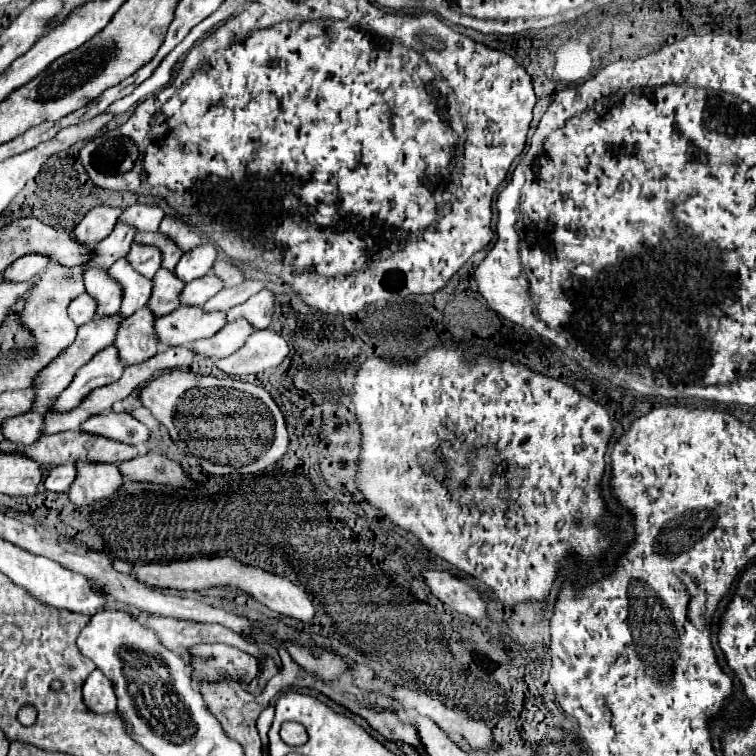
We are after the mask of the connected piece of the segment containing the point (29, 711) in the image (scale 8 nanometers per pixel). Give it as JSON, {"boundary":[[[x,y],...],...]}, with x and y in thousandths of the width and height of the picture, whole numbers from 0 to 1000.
{"boundary":[[[32,934],[22,943],[22,951],[29,959],[44,959],[48,948],[49,940],[42,934]]]}

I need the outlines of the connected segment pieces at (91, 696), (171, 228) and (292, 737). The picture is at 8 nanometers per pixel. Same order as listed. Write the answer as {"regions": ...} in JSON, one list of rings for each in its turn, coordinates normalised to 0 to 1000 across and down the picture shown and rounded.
{"regions":[[[[130,886],[114,897],[114,934],[127,944],[153,942],[153,918],[148,902]]],[[[222,286],[212,296],[212,307],[220,310],[241,333],[249,333],[249,331],[267,323],[267,315],[262,310],[257,310],[249,299],[243,299],[241,294],[235,294],[230,288],[222,288]]],[[[376,955],[370,971],[378,971],[378,981],[384,987],[399,987],[405,981],[405,966],[392,955]]]]}

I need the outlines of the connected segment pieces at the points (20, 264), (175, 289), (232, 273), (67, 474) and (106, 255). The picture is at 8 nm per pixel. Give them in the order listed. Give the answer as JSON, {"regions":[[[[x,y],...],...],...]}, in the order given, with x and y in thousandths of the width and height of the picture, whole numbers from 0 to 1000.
{"regions":[[[[34,336],[29,341],[24,341],[21,347],[16,347],[8,357],[5,357],[5,370],[21,370],[21,373],[32,373],[40,370],[42,365],[53,362],[61,352],[63,352],[63,341],[61,339],[50,339],[50,336]]],[[[212,354],[201,368],[201,392],[196,397],[196,407],[206,421],[225,415],[235,407],[235,389],[243,381],[243,373],[235,370],[228,360]]],[[[286,344],[286,349],[280,352],[280,362],[291,365],[291,370],[296,373],[296,381],[304,381],[323,370],[320,360],[307,347],[299,347],[299,344]]],[[[85,614],[79,619],[66,622],[63,632],[58,635],[58,643],[61,648],[69,648],[69,651],[90,651],[98,632],[101,632],[98,614]]],[[[153,296],[148,310],[124,325],[122,333],[127,333],[127,344],[122,344],[122,349],[143,357],[153,344],[159,344],[169,336],[177,310],[180,310],[177,302],[172,302],[167,296]]]]}

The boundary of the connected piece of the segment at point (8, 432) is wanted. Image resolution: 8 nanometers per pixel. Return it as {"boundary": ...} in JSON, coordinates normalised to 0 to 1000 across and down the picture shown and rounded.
{"boundary":[[[40,542],[34,548],[11,553],[3,561],[5,577],[21,587],[42,587],[42,582],[53,582],[58,574],[58,548],[50,542]]]}

